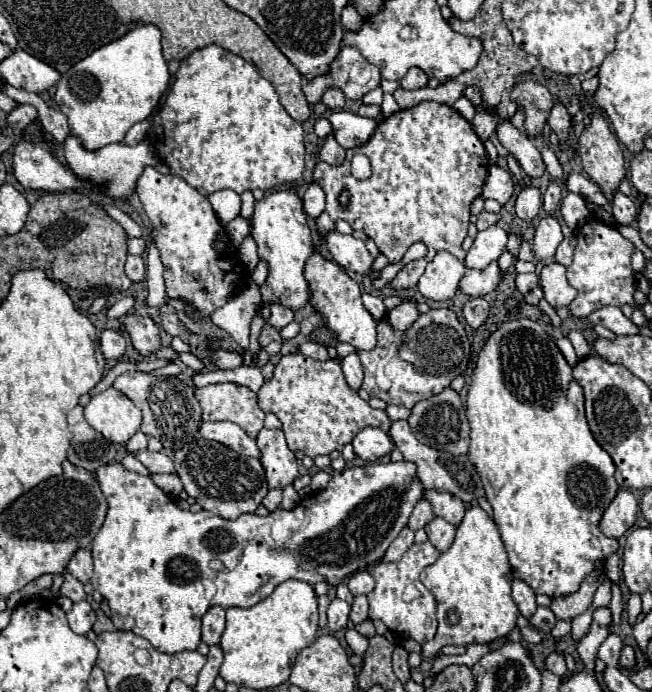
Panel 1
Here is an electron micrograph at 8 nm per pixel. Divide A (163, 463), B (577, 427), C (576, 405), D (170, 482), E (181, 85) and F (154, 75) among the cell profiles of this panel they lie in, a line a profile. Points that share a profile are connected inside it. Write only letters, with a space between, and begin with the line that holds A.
A
B C
D
E
F

